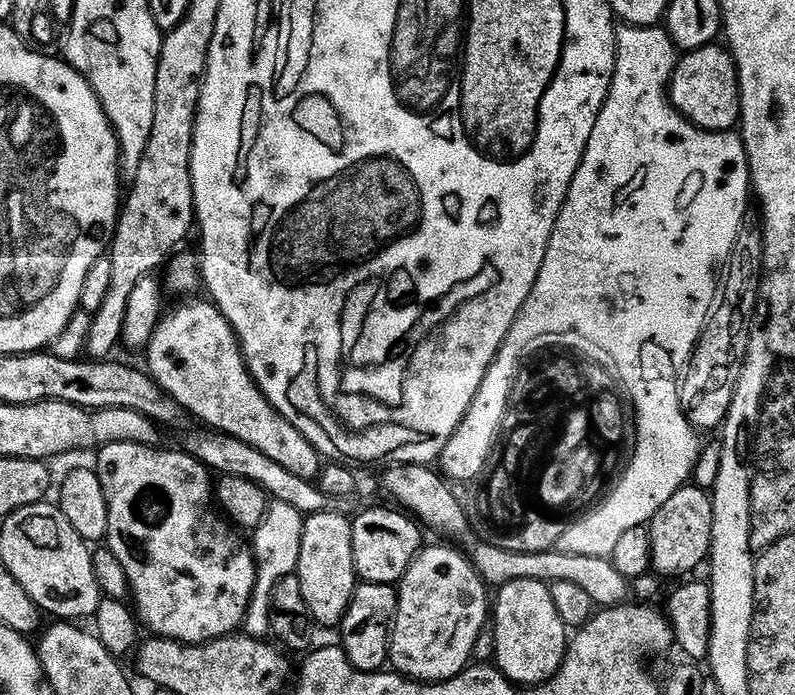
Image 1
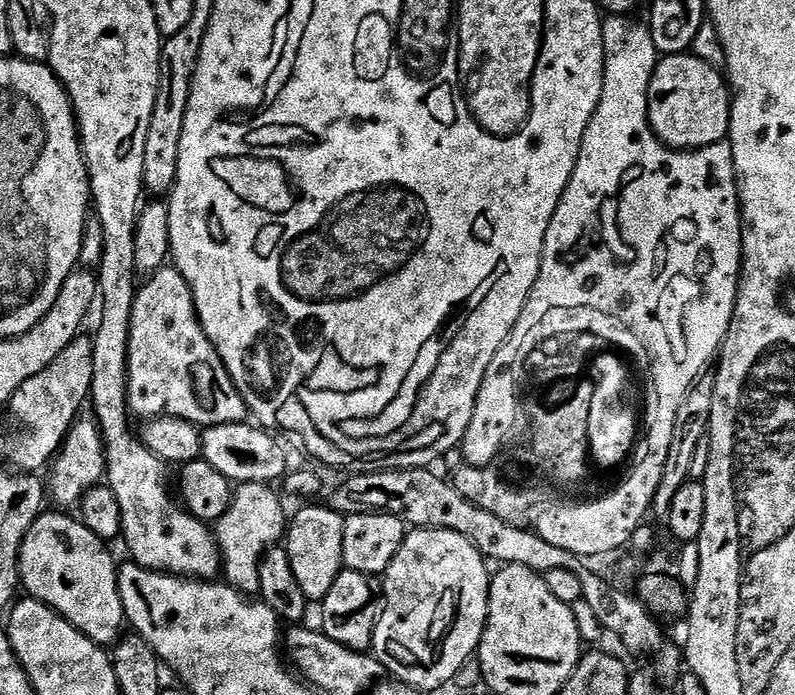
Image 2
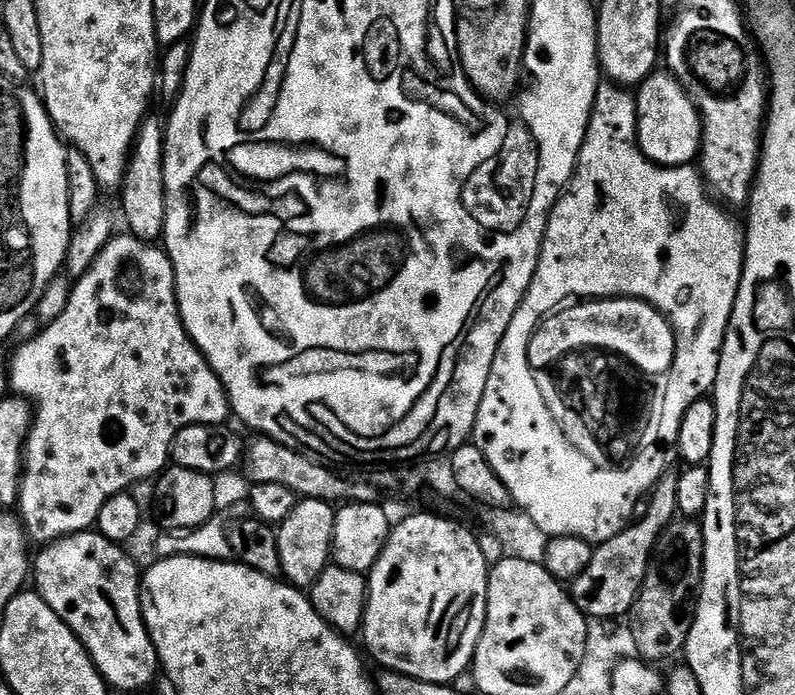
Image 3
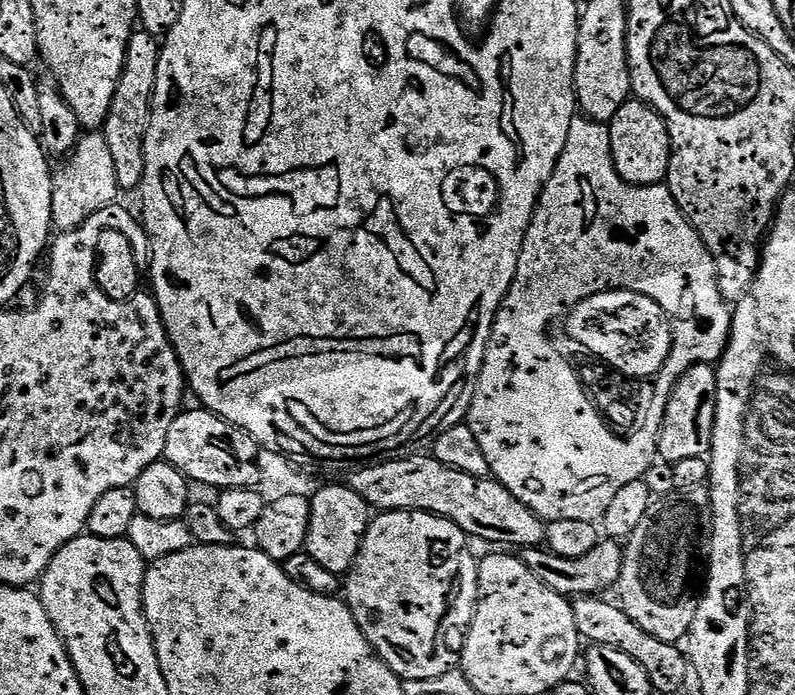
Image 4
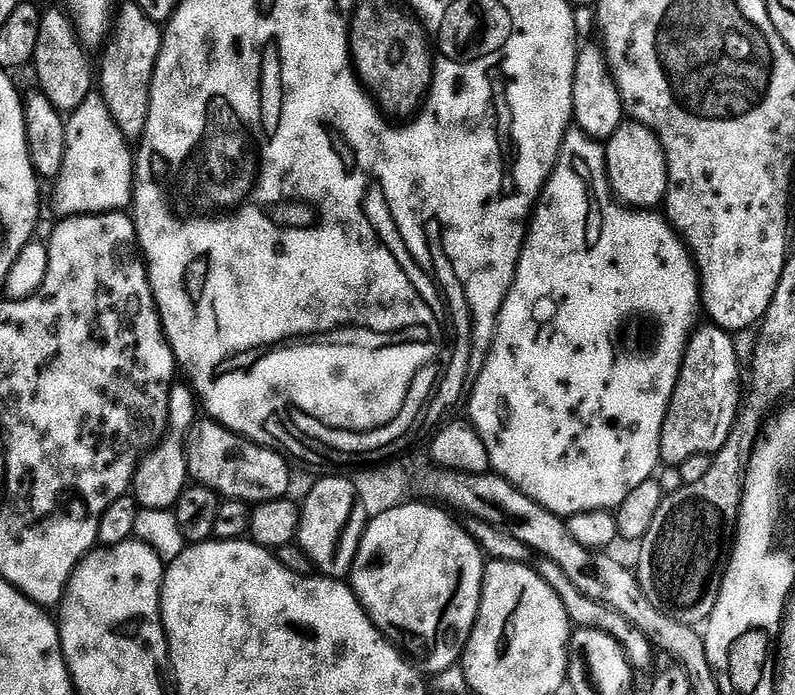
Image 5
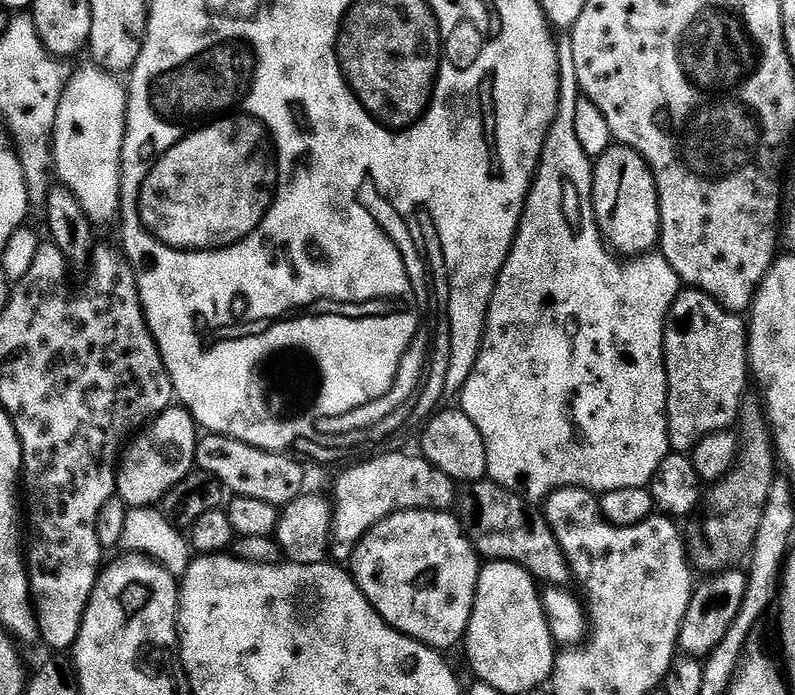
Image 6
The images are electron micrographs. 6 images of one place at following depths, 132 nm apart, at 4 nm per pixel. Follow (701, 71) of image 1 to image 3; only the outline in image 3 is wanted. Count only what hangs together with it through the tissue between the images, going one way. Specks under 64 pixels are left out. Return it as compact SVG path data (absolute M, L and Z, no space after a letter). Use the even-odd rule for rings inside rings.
M661 70L653 71L652 75L649 76L648 79L645 80L643 84L639 85L639 88L638 88L638 136L639 136L639 139L640 139L641 141L644 141L644 140L656 140L656 139L659 138L659 136L664 136L664 135L666 135L667 132L676 132L676 144L667 144L667 142L664 141L664 140L656 140L656 141L653 142L653 144L648 144L648 145L647 145L647 144L645 143L645 144L643 145L642 151L643 151L644 155L648 157L649 160L651 160L651 161L653 161L653 162L655 162L655 163L657 163L657 164L663 164L663 165L665 165L665 166L676 166L676 165L688 166L688 165L691 165L691 164L693 163L692 159L694 159L695 156L696 156L696 159L697 159L697 157L699 157L699 156L701 155L701 152L702 152L702 117L701 117L701 115L700 115L700 109L699 109L699 107L698 107L697 101L696 101L695 99L691 100L691 98L688 97L688 92L687 92L687 90L684 89L683 86L680 85L679 82L676 81L674 77L672 77L672 76L667 76L666 73L660 72L660 71L661 71Z

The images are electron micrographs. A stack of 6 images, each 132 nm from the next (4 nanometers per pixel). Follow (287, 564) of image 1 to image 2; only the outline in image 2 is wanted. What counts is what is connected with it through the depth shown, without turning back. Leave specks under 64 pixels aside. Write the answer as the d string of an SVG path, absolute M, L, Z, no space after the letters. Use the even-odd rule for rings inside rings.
M242 484L235 489L227 515L215 525L216 543L220 546L227 583L245 594L260 590L260 564L264 553L285 539L290 520L284 517L284 504L275 487L267 484Z

